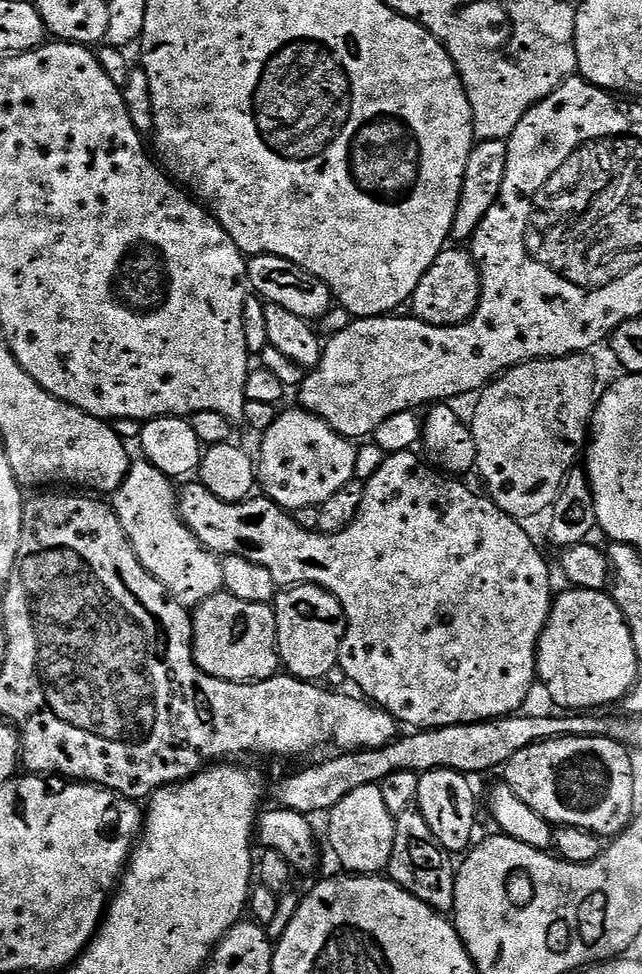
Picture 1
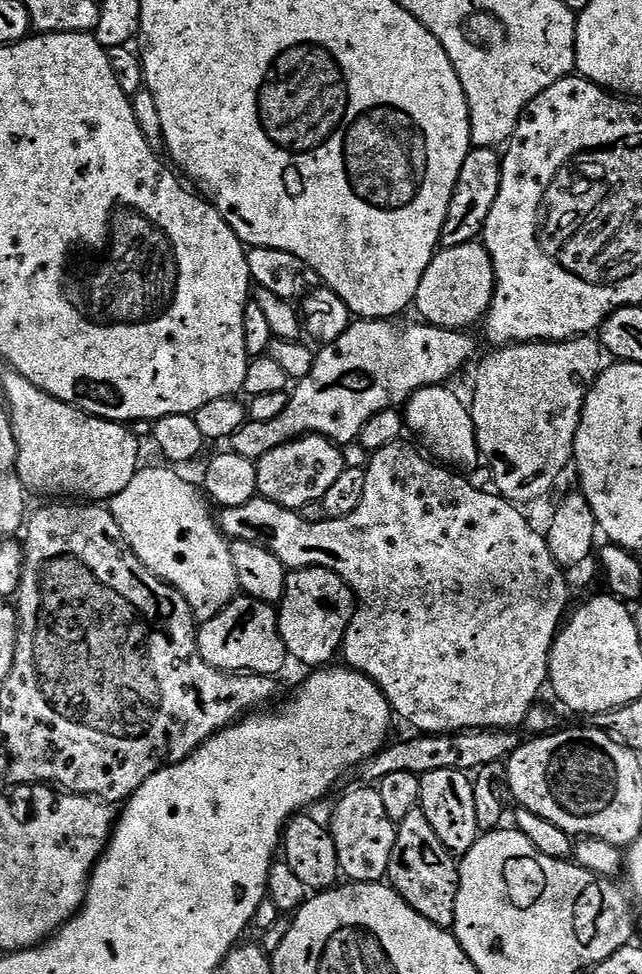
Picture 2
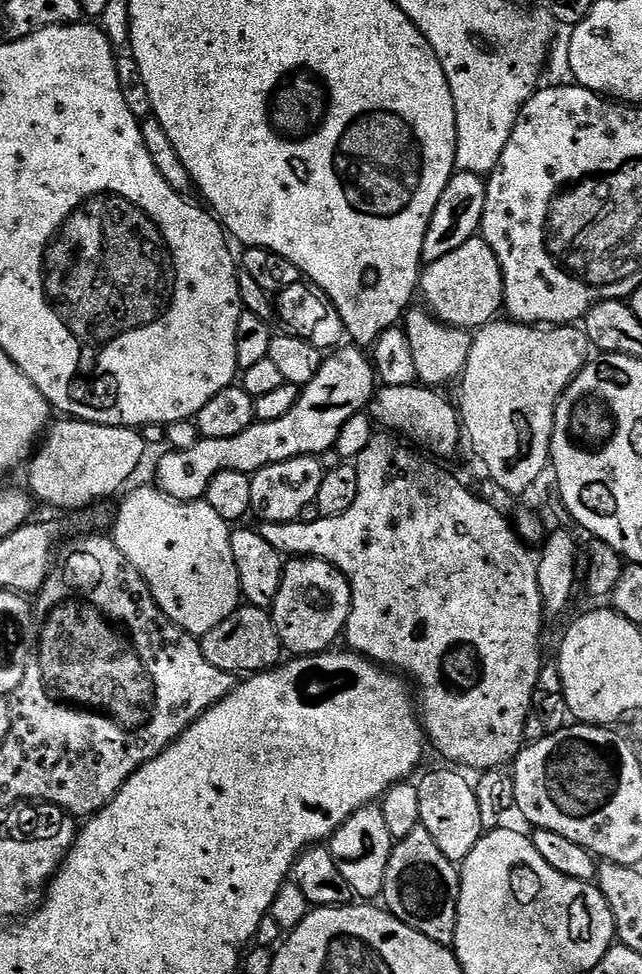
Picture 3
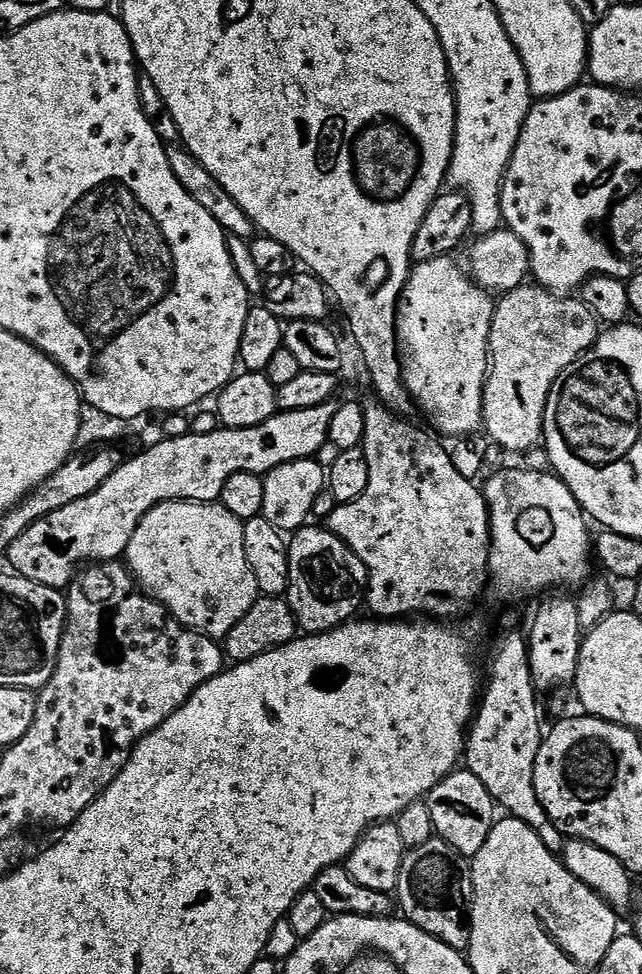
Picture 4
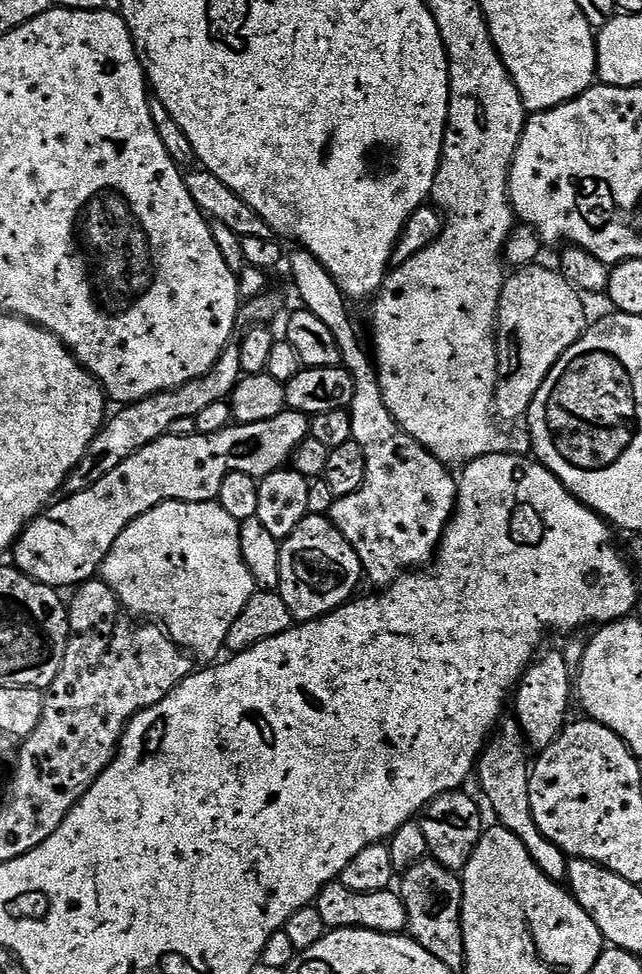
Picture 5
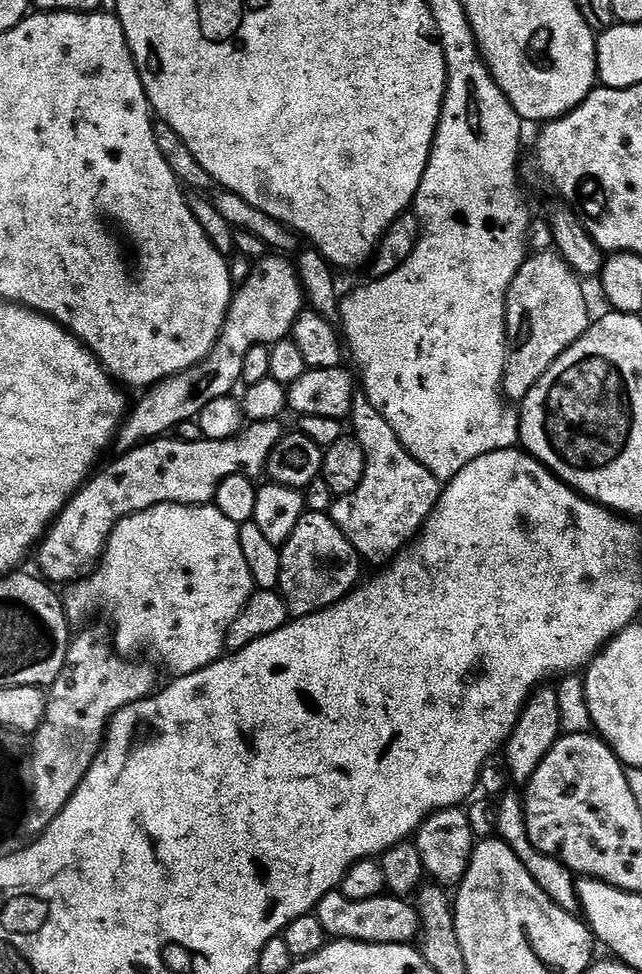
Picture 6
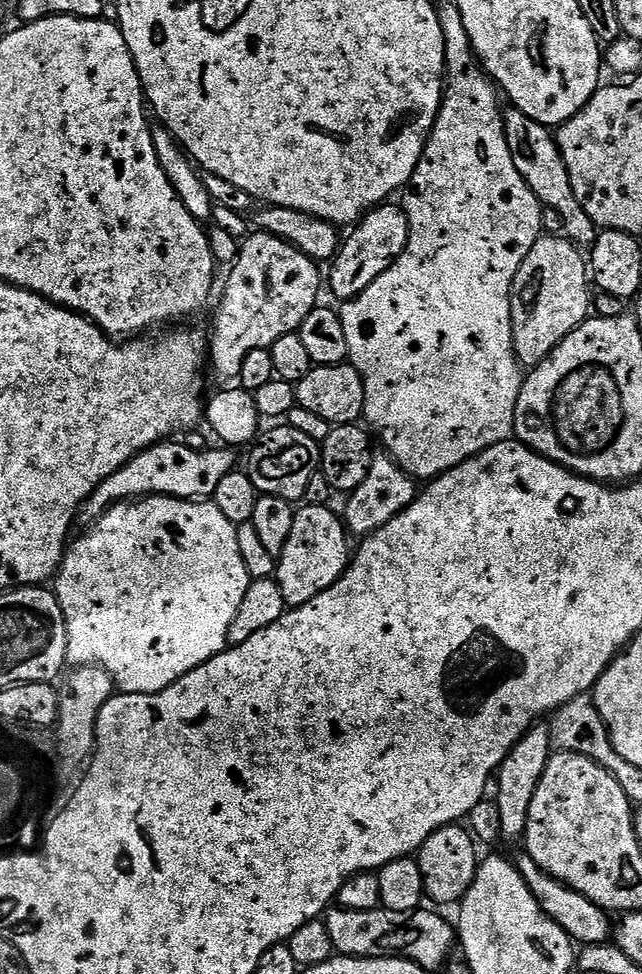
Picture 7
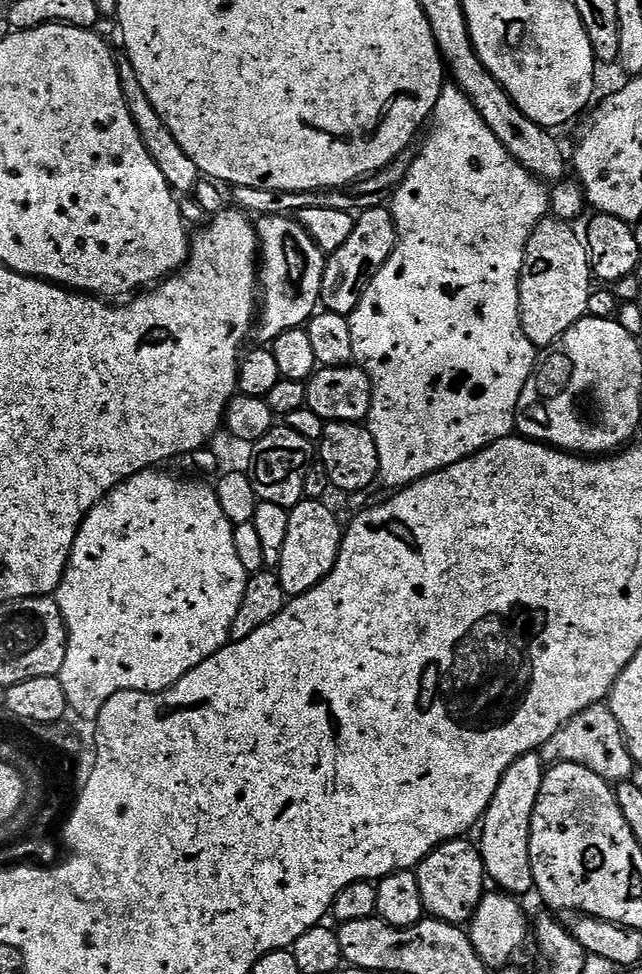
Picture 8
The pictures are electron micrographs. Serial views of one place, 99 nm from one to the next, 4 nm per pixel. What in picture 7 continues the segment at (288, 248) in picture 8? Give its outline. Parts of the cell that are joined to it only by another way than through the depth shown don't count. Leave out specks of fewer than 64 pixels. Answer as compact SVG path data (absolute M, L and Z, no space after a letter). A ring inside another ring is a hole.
M253 231L243 237L238 258L227 269L228 281L224 284L224 297L220 300L220 309L216 312L216 321L210 332L210 368L220 376L236 378L242 370L243 360L251 351L272 349L283 335L299 333L302 322L306 322L306 314L316 307L322 292L322 268L317 261L299 252L294 246L287 244L269 232Z

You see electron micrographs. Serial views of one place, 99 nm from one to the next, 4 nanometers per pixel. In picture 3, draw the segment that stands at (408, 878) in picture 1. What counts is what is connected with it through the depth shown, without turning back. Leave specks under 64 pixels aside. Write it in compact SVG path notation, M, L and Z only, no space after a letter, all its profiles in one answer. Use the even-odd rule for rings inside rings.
M417 826L393 843L382 893L383 907L393 916L439 944L447 945L456 931L459 897L460 868L438 850L434 838L430 838L430 830Z

